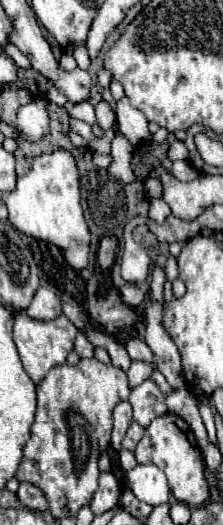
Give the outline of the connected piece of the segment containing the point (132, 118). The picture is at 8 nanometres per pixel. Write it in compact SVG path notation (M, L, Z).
M122 98L116 104L116 126L118 126L118 132L124 134L134 146L148 142L152 138L152 134L148 132L146 116L140 110L132 108L128 98Z

